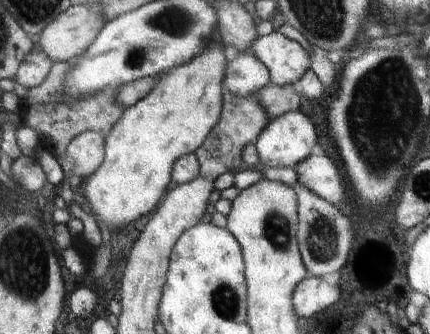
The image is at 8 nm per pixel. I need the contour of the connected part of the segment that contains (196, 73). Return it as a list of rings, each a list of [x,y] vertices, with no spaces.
[[[209,41],[208,44],[205,44],[204,52],[199,53],[191,62],[188,62],[186,66],[178,66],[160,76],[159,81],[155,84],[155,87],[151,90],[148,96],[125,110],[124,117],[117,123],[117,126],[107,138],[107,158],[105,165],[101,170],[98,170],[98,173],[94,177],[88,179],[85,187],[85,192],[88,192],[88,200],[90,200],[90,204],[96,208],[96,210],[91,210],[90,214],[94,215],[94,218],[96,218],[103,232],[108,234],[108,232],[112,232],[112,229],[124,228],[124,226],[128,226],[128,224],[140,220],[140,218],[146,216],[146,214],[154,214],[154,212],[160,208],[169,190],[174,186],[173,171],[178,160],[190,155],[191,153],[195,153],[208,137],[210,130],[212,130],[212,128],[214,128],[214,126],[216,126],[220,121],[223,104],[222,84],[225,81],[226,64],[227,59],[224,50],[216,43],[211,43],[211,41]]]

